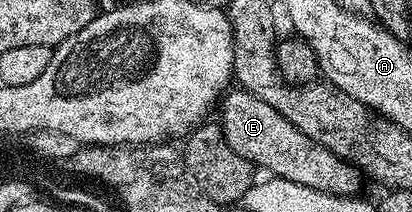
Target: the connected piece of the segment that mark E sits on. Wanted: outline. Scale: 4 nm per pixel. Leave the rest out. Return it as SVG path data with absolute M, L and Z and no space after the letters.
M229 89L219 103L219 126L227 145L239 153L239 157L252 161L258 168L266 167L270 176L295 181L311 189L319 189L332 195L356 196L361 187L363 172L355 163L341 159L322 143L317 143L279 113L271 109L267 101L255 97L244 89Z

